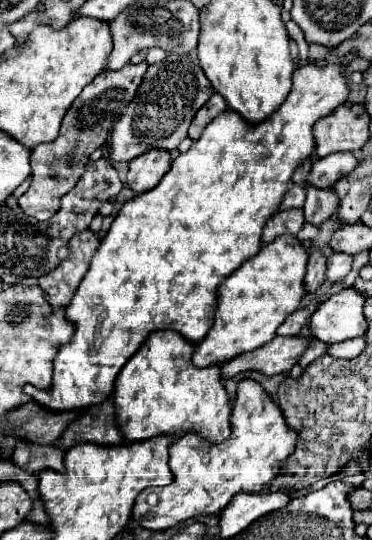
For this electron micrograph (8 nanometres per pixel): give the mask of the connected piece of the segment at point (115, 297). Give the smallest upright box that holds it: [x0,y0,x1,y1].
[28,48,356,410]

